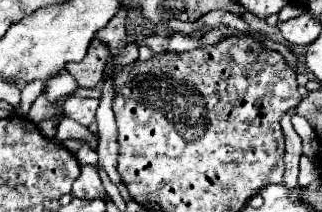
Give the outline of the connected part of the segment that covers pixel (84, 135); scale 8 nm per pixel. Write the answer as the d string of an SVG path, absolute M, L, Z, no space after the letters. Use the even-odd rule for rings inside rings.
M63 117L61 123L57 125L57 141L65 141L65 139L83 139L89 143L91 149L97 149L97 137L83 125L79 125L77 121Z

